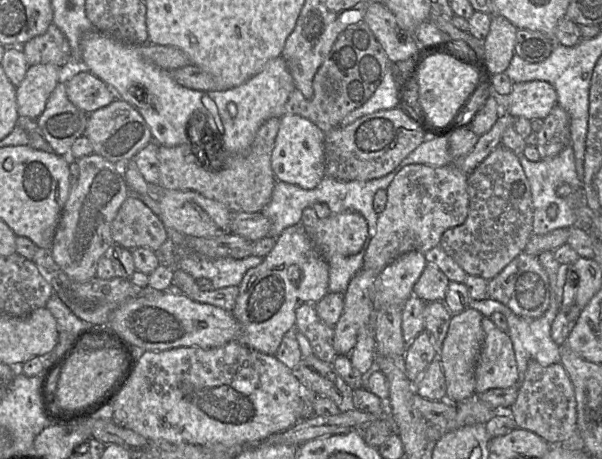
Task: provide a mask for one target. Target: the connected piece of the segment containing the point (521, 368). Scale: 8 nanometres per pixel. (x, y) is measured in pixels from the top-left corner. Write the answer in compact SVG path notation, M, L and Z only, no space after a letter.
M545 251L538 256L541 265L548 274L550 283L550 304L547 311L541 317L521 317L514 314L506 305L493 299L488 298L485 300L476 301L470 297L469 308L477 310L483 315L483 317L490 317L494 312L500 312L506 317L508 323L508 335L513 342L515 358L517 361L517 385L520 386L523 384L529 359L535 359L544 367L548 367L555 363L560 363L560 346L557 345L551 337L552 323L560 310L557 304L557 276L559 273L560 263L555 259L553 252L554 251Z

